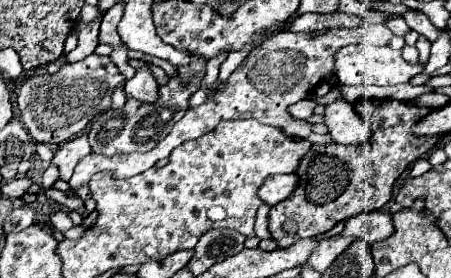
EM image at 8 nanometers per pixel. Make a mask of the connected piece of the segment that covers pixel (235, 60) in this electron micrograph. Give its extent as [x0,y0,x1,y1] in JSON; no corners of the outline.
[218,43,254,91]

